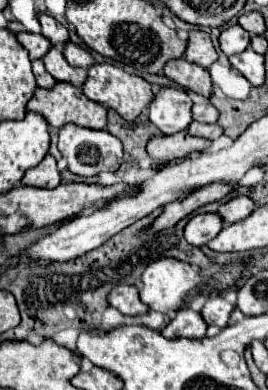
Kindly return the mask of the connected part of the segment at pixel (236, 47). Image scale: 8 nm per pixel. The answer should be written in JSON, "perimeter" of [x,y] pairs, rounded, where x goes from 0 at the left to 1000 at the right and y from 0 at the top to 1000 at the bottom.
{"perimeter":[[[873,62],[873,67],[851,67],[843,77],[828,77],[821,87],[821,123],[843,144],[873,144],[873,138],[896,138],[903,128],[918,128],[918,118],[933,113],[933,87],[896,67],[896,62]]]}

